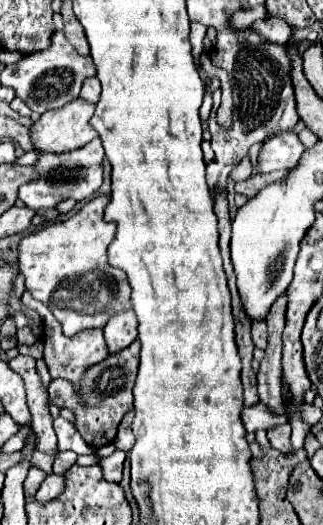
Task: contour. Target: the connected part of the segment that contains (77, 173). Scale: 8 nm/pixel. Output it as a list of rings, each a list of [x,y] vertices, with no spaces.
[[[99,138],[91,140],[89,144],[73,152],[61,152],[61,154],[45,152],[35,162],[35,178],[27,184],[21,184],[19,198],[31,210],[47,210],[67,198],[81,202],[83,198],[89,198],[99,190],[103,182],[103,158],[105,158],[105,150]]]

